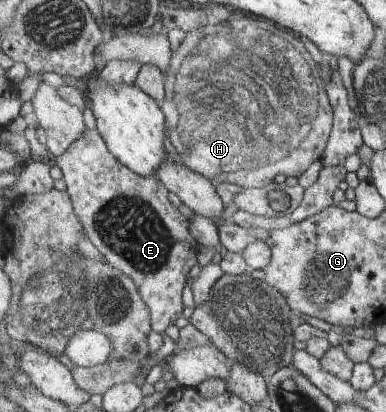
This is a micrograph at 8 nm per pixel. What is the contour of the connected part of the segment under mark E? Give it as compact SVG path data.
M98 130L85 131L83 138L77 140L77 144L73 144L63 156L56 159L56 164L63 172L66 191L72 198L74 209L90 242L107 262L136 282L141 296L152 310L153 330L163 334L183 316L183 292L187 284L187 274L197 264L199 244L197 239L193 238L190 219L173 206L173 202L169 200L170 190L157 173L153 176L141 176L133 172L109 150L108 143Z

